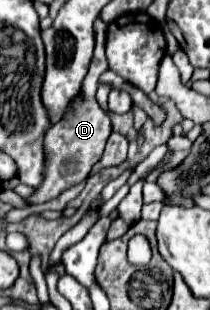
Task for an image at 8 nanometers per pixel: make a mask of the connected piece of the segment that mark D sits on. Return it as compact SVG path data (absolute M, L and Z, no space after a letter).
M97 16L95 20L95 54L89 66L89 72L81 84L79 94L71 100L71 104L67 106L63 118L59 122L55 122L49 132L45 134L45 150L47 150L47 178L43 180L43 184L37 187L37 192L33 196L26 199L29 204L44 203L53 198L57 198L63 190L83 182L91 168L101 160L103 156L103 148L105 142L111 134L111 120L107 116L107 112L99 106L95 92L97 92L97 84L99 84L99 76L109 68L107 66L107 58L105 58L105 34L107 34L107 24L101 20L101 16Z

